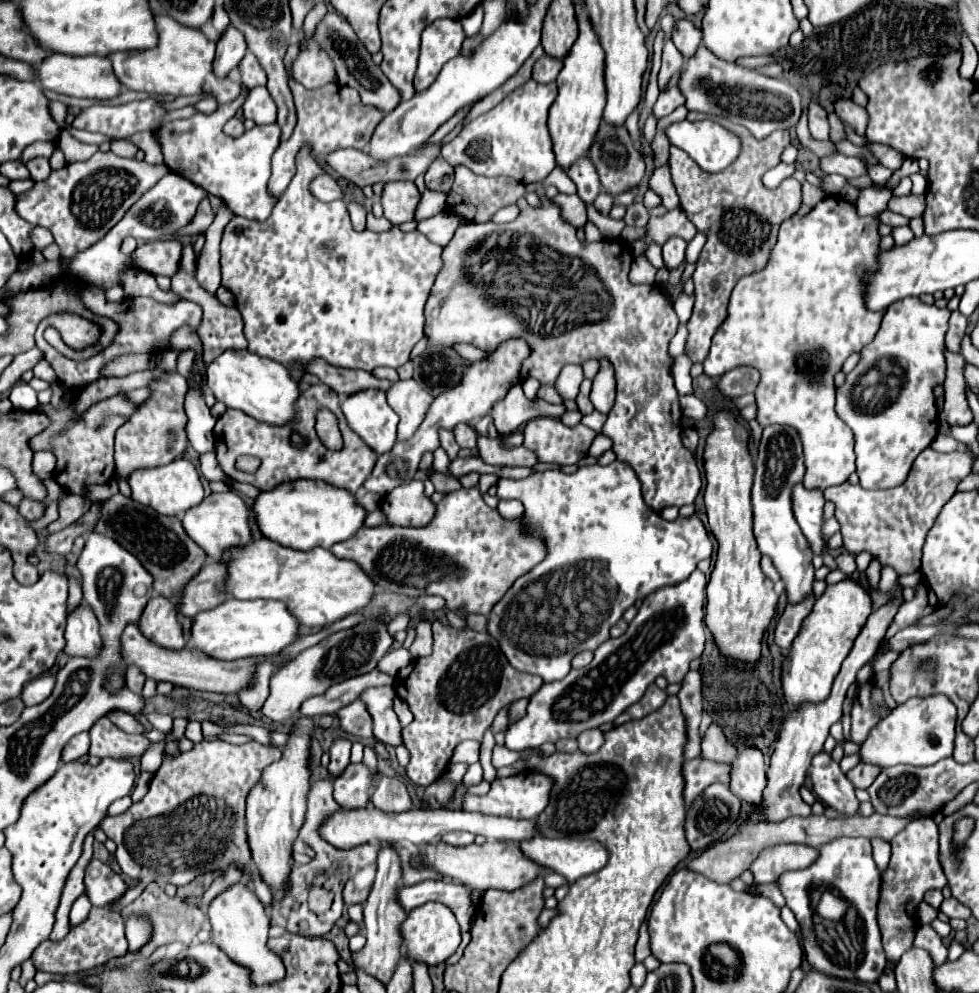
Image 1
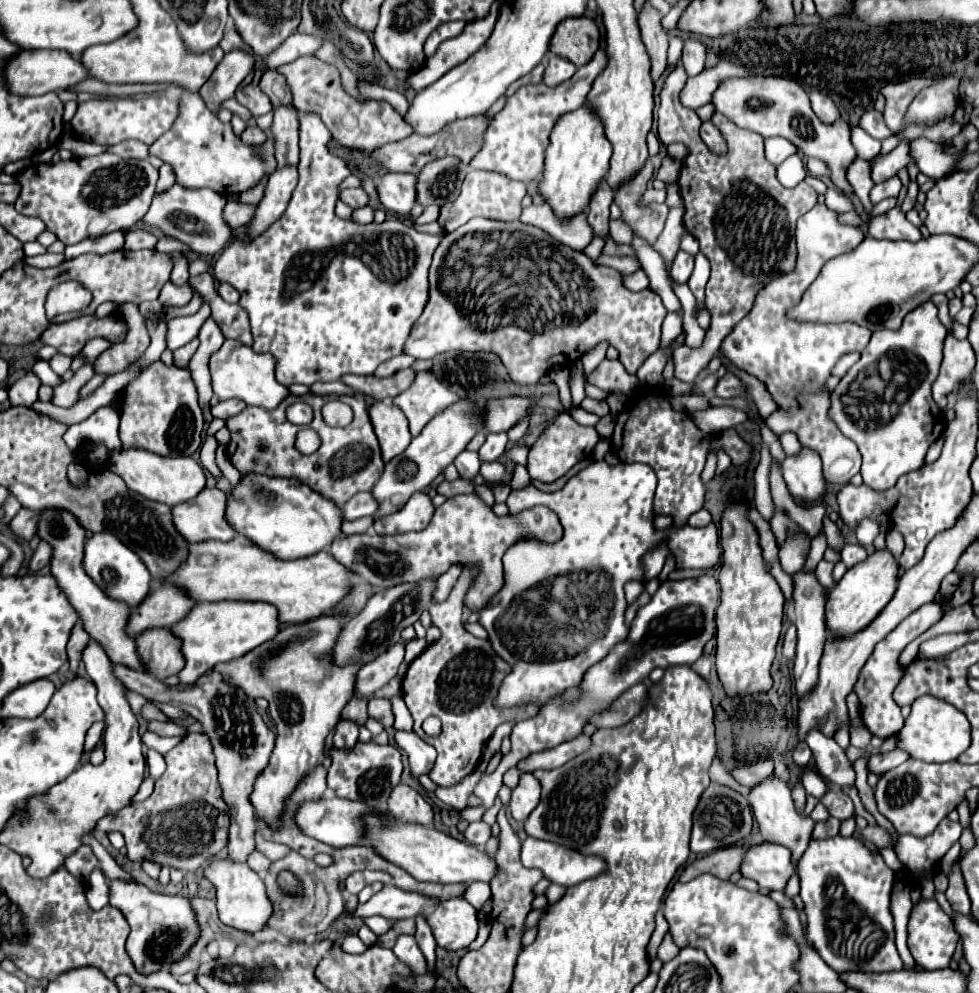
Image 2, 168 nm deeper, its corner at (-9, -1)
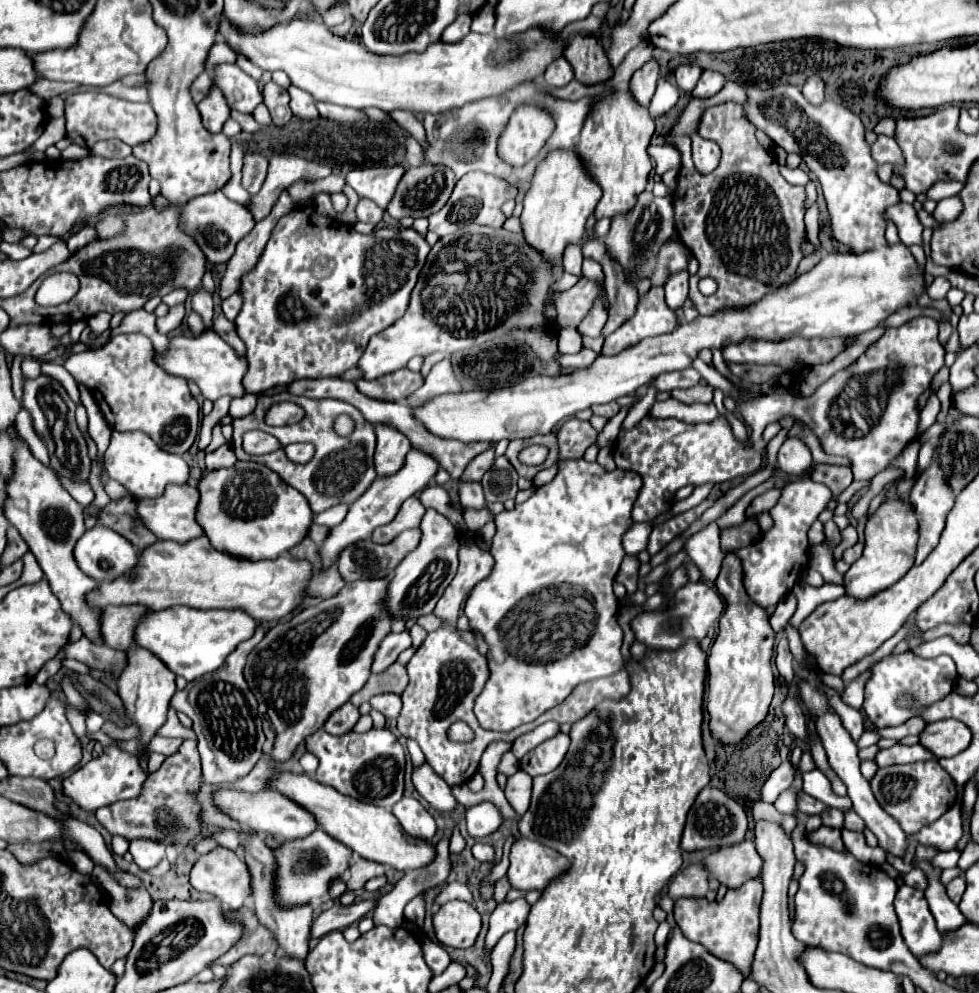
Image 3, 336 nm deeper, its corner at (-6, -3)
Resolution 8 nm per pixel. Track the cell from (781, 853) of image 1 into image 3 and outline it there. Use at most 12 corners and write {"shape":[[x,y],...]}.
{"shape":[[743,840],[703,858],[709,878],[739,888],[761,874],[761,856]]}

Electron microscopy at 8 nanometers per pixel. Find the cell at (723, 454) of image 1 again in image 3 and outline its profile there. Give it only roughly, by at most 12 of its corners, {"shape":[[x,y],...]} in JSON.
{"shape":[[725,556],[727,608],[707,658],[707,714],[719,744],[767,718],[775,632]]}

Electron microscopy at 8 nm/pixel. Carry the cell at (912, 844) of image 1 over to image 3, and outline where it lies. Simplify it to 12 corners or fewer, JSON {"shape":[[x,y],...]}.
{"shape":[[961,806],[925,826],[919,844],[939,850],[955,848],[963,836]]}

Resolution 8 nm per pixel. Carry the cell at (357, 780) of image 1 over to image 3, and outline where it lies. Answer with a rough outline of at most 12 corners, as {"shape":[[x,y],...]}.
{"shape":[[389,728],[305,748],[317,780],[387,810],[401,800],[405,748]]}

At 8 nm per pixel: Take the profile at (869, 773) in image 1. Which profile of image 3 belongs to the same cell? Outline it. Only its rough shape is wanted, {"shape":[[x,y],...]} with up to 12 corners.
{"shape":[[891,746],[875,758],[877,766],[937,760],[925,746]]}

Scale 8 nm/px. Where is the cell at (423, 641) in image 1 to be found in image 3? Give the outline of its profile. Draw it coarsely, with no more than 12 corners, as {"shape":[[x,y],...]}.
{"shape":[[435,614],[417,618],[427,632],[439,630],[443,620]]}

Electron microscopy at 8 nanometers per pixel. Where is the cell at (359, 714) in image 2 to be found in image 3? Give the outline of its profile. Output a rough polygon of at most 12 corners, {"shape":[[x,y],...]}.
{"shape":[[401,662],[379,674],[351,696],[355,706],[385,692],[401,694],[409,676]]}

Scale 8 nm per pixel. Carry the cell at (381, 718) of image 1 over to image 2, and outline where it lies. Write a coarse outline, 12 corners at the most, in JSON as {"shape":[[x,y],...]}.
{"shape":[[394,730],[414,778],[428,774],[436,750],[416,732]]}

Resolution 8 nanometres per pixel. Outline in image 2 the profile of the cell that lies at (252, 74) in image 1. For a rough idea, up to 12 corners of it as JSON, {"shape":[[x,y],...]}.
{"shape":[[266,70],[258,84],[274,108],[292,104],[284,76]]}

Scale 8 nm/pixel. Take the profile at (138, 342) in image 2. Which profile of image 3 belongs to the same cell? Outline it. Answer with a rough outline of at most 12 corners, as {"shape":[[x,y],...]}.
{"shape":[[119,334],[63,366],[113,430],[185,454],[199,432],[187,380]]}

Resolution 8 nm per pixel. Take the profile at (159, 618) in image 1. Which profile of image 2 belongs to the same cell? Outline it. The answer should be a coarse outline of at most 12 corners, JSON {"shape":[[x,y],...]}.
{"shape":[[170,628],[136,638],[146,670],[158,680],[184,668],[180,638]]}

